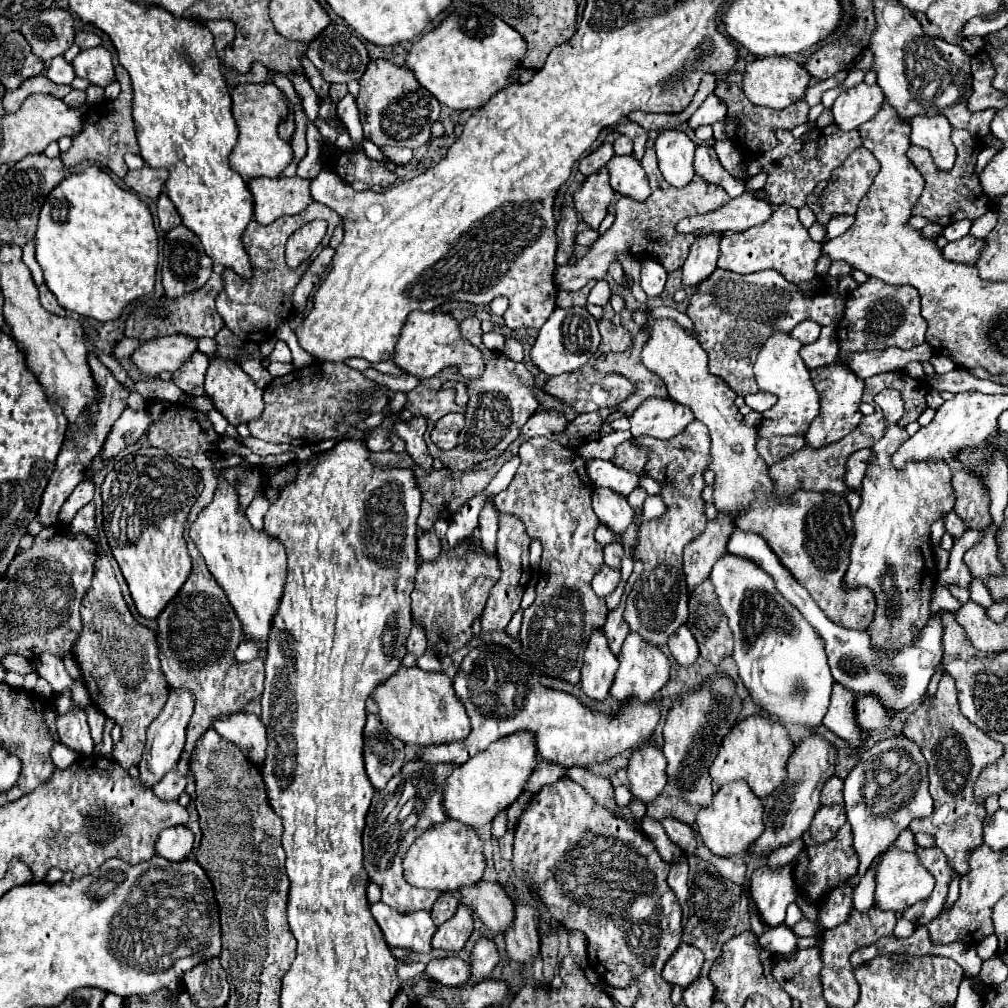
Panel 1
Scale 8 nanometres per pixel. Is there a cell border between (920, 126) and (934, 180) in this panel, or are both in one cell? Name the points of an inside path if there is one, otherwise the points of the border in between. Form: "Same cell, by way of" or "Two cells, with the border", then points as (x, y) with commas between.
Two cells, with the border (912, 144), (929, 150), (936, 170), (949, 172), (956, 161), (956, 147), (950, 138), (951, 131), (954, 128)

